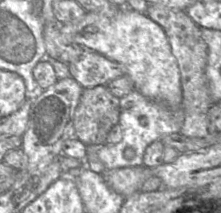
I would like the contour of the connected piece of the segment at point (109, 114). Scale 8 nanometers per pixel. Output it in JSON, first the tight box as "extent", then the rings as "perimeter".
{"extent":[73,85,120,146],"perimeter":[[[106,85],[83,88],[73,117],[75,137],[86,146],[102,146],[107,143],[111,129],[120,118],[120,98],[114,96]]]}

